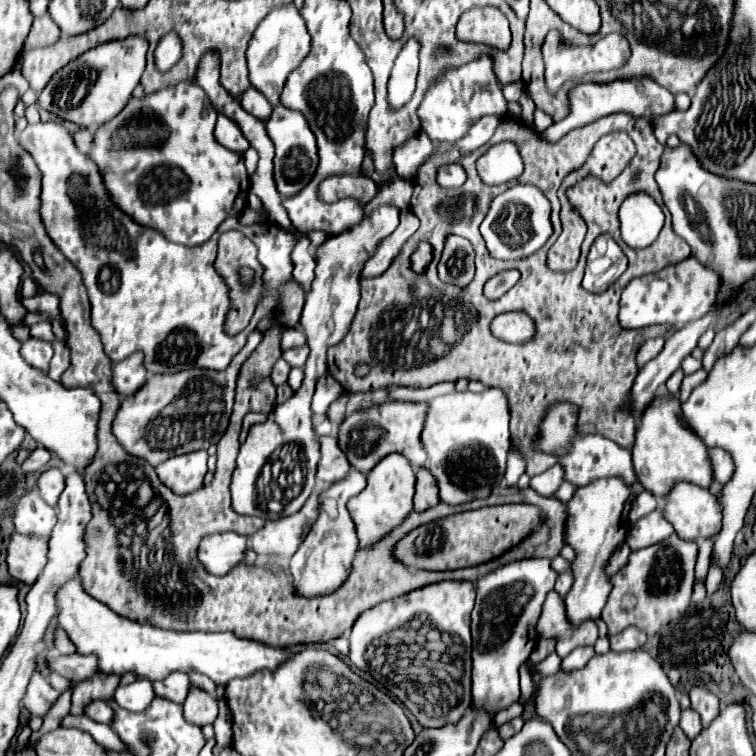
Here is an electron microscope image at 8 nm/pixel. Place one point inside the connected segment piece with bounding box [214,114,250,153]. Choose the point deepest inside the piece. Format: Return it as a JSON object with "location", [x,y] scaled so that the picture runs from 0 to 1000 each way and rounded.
{"location":[299,176]}

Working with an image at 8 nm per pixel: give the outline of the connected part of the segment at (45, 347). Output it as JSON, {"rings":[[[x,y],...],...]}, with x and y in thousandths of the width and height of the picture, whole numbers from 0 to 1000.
{"rings":[[[40,447],[37,452],[29,455],[29,471],[42,487],[63,492],[66,476],[69,476],[69,458],[63,452],[53,452],[48,447]]]}

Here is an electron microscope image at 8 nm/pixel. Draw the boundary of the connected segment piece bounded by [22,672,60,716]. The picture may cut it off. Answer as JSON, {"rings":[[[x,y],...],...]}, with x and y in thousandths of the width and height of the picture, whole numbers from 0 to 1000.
{"rings":[[[45,889],[40,894],[40,902],[37,902],[34,918],[29,923],[29,931],[40,942],[45,942],[50,947],[58,947],[63,942],[63,937],[69,934],[69,929],[77,923],[77,918],[79,915],[74,915],[53,889]]]}

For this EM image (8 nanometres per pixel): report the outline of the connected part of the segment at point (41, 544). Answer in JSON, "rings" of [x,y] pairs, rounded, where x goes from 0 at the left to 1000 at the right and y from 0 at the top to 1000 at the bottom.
{"rings":[[[16,704],[8,735],[13,762],[24,770],[42,772],[61,746],[61,733],[63,717],[58,712]]]}

